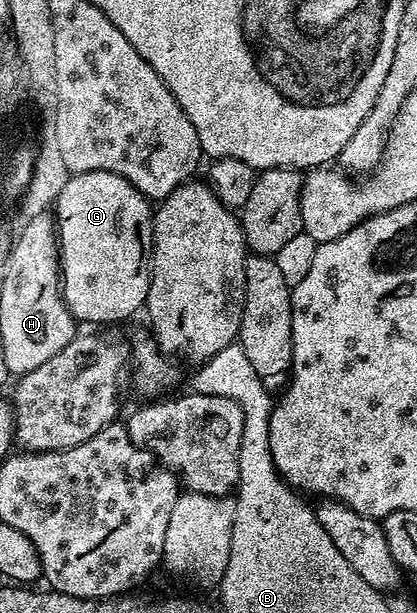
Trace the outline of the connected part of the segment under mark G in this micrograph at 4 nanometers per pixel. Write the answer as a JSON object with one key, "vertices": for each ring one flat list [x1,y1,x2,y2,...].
{"vertices":[[112,172,71,174,53,205,57,225,59,270,63,301,76,321,87,324,115,324,127,320,147,302,151,281,151,221,153,204,125,178]]}

